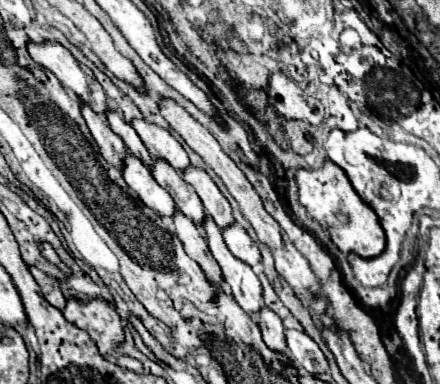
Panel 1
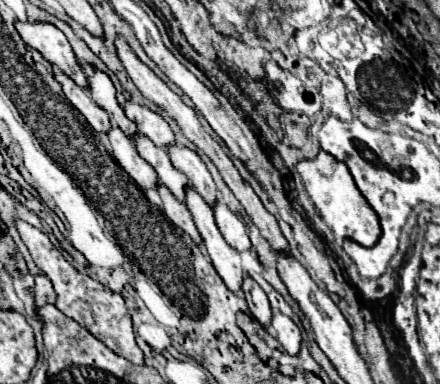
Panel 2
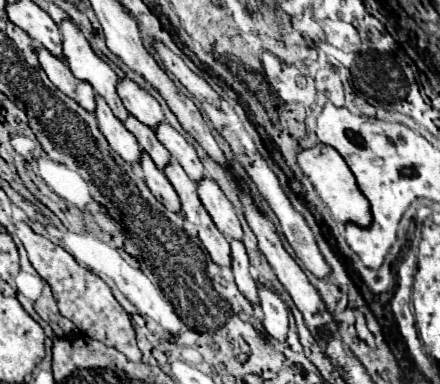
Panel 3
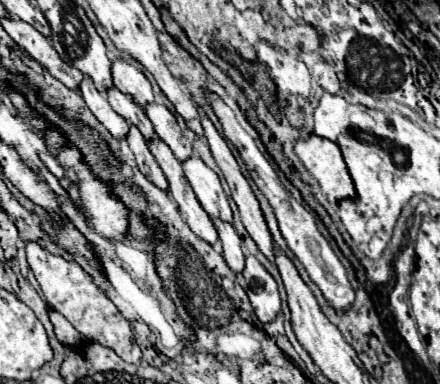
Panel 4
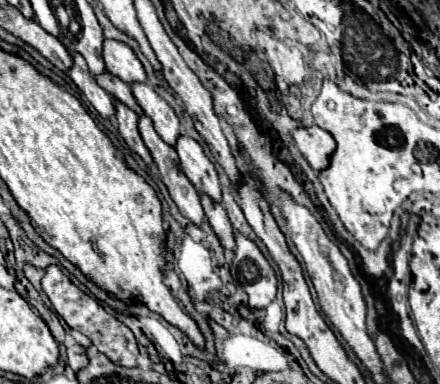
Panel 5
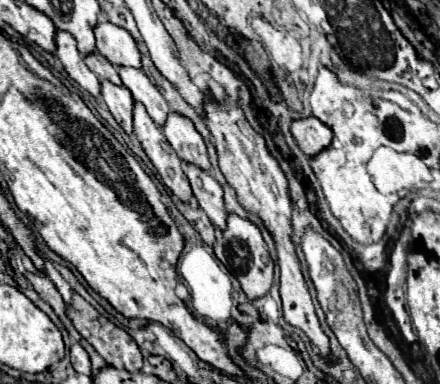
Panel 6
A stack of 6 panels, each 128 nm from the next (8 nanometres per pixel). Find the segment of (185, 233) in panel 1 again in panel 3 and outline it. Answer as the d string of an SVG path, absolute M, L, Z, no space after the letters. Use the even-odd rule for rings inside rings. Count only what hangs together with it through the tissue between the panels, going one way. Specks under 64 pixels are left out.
M142 154L142 172L146 176L146 184L150 188L150 192L170 210L170 212L176 212L176 214L182 214L182 208L180 208L180 198L176 194L176 190L172 188L172 184L168 182L166 174L160 172L156 168L156 164L152 164L152 158L148 154Z

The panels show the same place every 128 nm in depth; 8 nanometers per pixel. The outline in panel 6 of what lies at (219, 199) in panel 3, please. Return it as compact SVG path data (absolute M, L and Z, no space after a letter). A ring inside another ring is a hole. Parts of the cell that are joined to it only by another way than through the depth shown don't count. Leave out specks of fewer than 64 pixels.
M172 112L162 128L166 140L170 142L170 146L176 150L178 158L182 162L194 164L204 172L210 172L210 160L208 160L208 152L206 152L206 144L202 140L202 136L196 132L194 124Z

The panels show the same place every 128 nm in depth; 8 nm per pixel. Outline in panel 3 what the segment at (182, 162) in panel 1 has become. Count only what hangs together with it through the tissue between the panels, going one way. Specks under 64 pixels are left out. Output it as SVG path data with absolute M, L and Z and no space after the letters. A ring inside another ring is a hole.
M128 78L120 80L118 82L118 96L120 96L124 108L136 120L140 120L142 124L146 124L148 128L156 130L156 126L160 122L164 122L164 114L162 114L160 104L150 94L146 94L136 82L132 82Z

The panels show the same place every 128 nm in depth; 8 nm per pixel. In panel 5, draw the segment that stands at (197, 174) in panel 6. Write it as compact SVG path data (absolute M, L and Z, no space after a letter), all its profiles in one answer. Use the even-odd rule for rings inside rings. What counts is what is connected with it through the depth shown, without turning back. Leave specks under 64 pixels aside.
M202 196L202 206L204 206L206 218L208 218L208 222L210 222L214 234L218 236L220 244L222 244L224 248L228 248L228 250L234 252L234 250L236 250L234 228L232 228L232 224L230 224L228 216L226 216L226 210L224 210L220 204L208 200L208 196Z

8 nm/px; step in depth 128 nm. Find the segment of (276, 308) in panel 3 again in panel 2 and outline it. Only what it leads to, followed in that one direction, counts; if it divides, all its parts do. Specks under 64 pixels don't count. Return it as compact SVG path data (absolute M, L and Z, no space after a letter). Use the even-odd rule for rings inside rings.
M276 312L274 318L272 318L272 328L276 330L278 334L278 342L284 346L284 350L290 354L290 356L298 356L300 352L300 344L302 344L302 334L300 334L300 328L284 314Z

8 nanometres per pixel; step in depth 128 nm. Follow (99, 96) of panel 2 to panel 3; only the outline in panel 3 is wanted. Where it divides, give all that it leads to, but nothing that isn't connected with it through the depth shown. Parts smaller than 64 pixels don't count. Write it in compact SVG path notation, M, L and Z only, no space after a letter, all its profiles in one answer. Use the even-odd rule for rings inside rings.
M64 20L60 24L60 32L64 38L64 56L74 76L88 82L96 90L96 94L106 100L114 116L124 122L128 118L128 112L116 94L118 76L112 66L108 66L94 54L86 34L72 20Z

